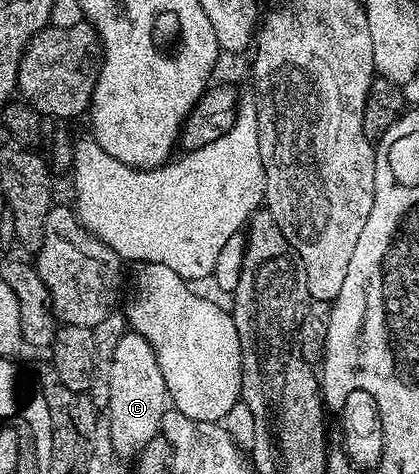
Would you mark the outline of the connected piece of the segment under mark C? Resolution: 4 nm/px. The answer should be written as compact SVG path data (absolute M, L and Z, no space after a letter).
M128 330L127 335L121 337L113 353L113 365L105 374L111 379L112 398L108 411L114 412L115 416L115 446L123 454L132 452L138 456L142 447L160 434L163 414L169 409L165 377L161 377L161 365L157 365L153 345L145 337Z

